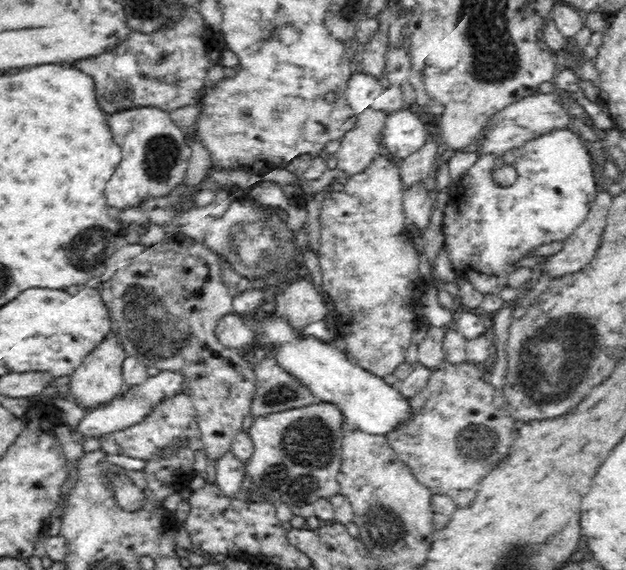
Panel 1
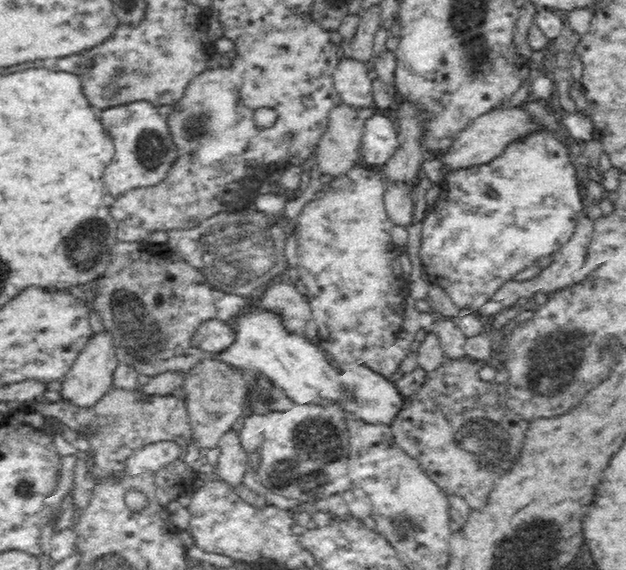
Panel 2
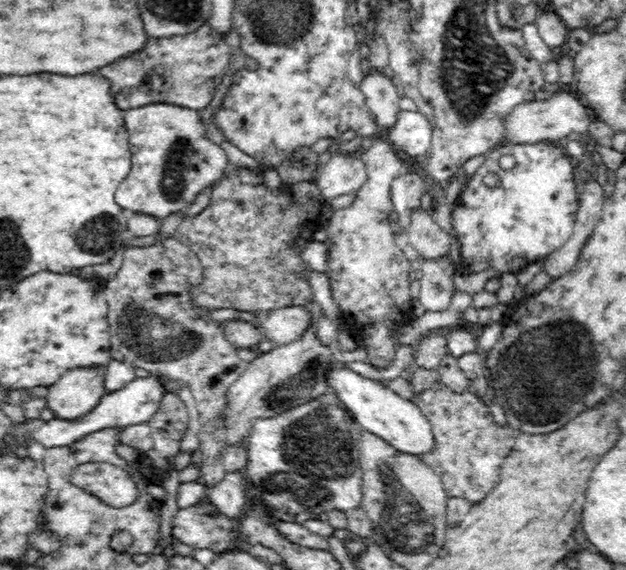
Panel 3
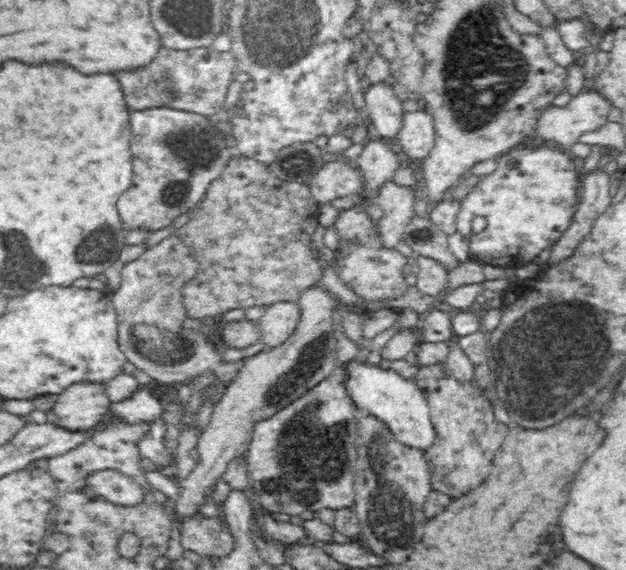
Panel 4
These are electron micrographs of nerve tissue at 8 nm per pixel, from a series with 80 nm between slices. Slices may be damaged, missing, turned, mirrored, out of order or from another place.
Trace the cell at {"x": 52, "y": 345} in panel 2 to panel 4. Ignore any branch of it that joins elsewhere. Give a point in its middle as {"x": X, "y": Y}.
{"x": 48, "y": 340}

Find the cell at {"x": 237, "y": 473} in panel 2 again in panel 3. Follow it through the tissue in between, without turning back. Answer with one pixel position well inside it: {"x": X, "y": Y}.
{"x": 230, "y": 497}

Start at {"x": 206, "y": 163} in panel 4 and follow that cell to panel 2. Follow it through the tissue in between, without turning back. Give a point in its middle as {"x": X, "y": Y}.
{"x": 144, "y": 153}

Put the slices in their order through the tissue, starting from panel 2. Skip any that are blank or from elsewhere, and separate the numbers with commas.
2, 1, 3, 4

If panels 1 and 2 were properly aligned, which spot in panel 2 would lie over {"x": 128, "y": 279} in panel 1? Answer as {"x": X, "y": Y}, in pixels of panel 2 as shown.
{"x": 114, "y": 287}

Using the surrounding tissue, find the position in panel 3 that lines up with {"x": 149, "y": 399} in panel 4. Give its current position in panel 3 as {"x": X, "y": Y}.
{"x": 144, "y": 392}

